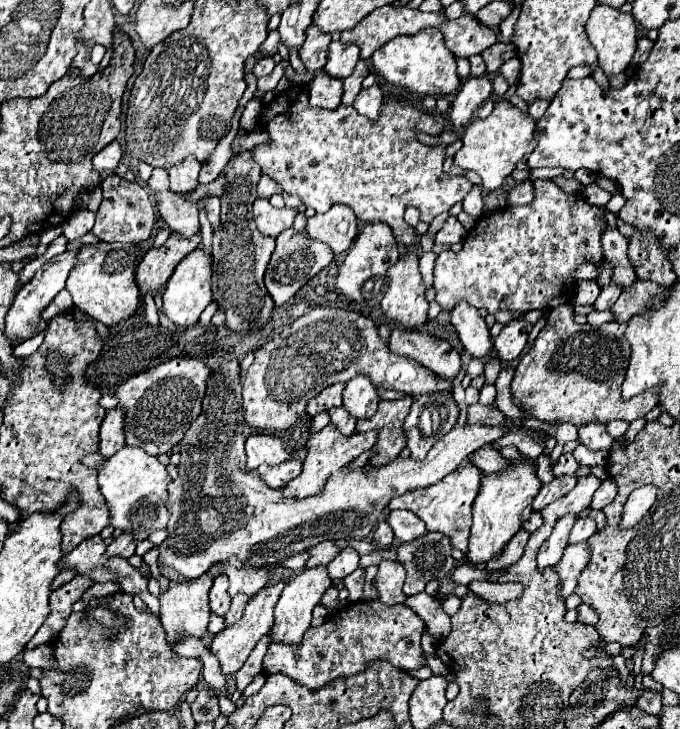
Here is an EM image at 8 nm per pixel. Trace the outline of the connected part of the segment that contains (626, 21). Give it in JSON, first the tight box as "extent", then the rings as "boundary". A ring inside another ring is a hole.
{"extent":[586,5,636,77],"boundary":[[[596,5],[586,23],[590,43],[598,51],[598,67],[606,77],[622,73],[636,51],[636,25],[630,13]]]}

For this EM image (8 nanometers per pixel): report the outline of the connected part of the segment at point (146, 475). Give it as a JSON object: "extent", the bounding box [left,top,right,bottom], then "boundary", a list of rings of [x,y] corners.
{"extent":[98,447,170,543],"boundary":[[[122,447],[112,459],[106,459],[102,469],[98,471],[98,485],[100,485],[100,491],[102,491],[104,499],[106,499],[106,503],[108,503],[112,527],[116,527],[120,531],[128,531],[136,539],[136,543],[144,541],[152,531],[166,529],[168,519],[170,519],[170,511],[166,507],[166,501],[170,497],[168,489],[166,489],[168,483],[170,483],[170,477],[168,477],[166,467],[156,457],[142,451],[140,447]]]}

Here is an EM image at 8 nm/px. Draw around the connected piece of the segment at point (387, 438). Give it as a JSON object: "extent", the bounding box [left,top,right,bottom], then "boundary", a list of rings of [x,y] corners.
{"extent":[356,397,412,467],"boundary":[[[412,397],[398,401],[380,401],[378,413],[372,419],[362,419],[356,423],[356,431],[380,431],[374,445],[374,455],[370,457],[366,467],[388,465],[406,447],[402,423],[410,411],[410,405]]]}

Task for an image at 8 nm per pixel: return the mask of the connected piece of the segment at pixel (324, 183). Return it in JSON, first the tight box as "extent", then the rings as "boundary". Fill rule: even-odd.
{"extent":[252,85,472,247],"boundary":[[[300,85],[278,93],[260,113],[260,125],[270,133],[268,145],[258,145],[252,149],[256,163],[262,167],[262,173],[268,173],[274,181],[282,185],[282,189],[290,195],[298,195],[306,207],[312,207],[316,213],[326,213],[334,203],[344,203],[352,207],[360,221],[372,223],[382,221],[388,223],[394,231],[394,237],[400,245],[412,247],[418,245],[422,235],[416,233],[404,221],[404,209],[414,205],[420,209],[420,221],[430,223],[436,215],[448,211],[454,203],[462,201],[472,183],[464,177],[452,177],[442,171],[444,147],[442,145],[422,145],[414,131],[426,131],[430,135],[440,135],[446,127],[446,117],[440,113],[426,113],[416,109],[414,105],[406,105],[400,101],[388,101],[382,107],[382,113],[376,123],[362,117],[354,107],[340,105],[336,111],[316,109],[308,103],[308,93]]]}

